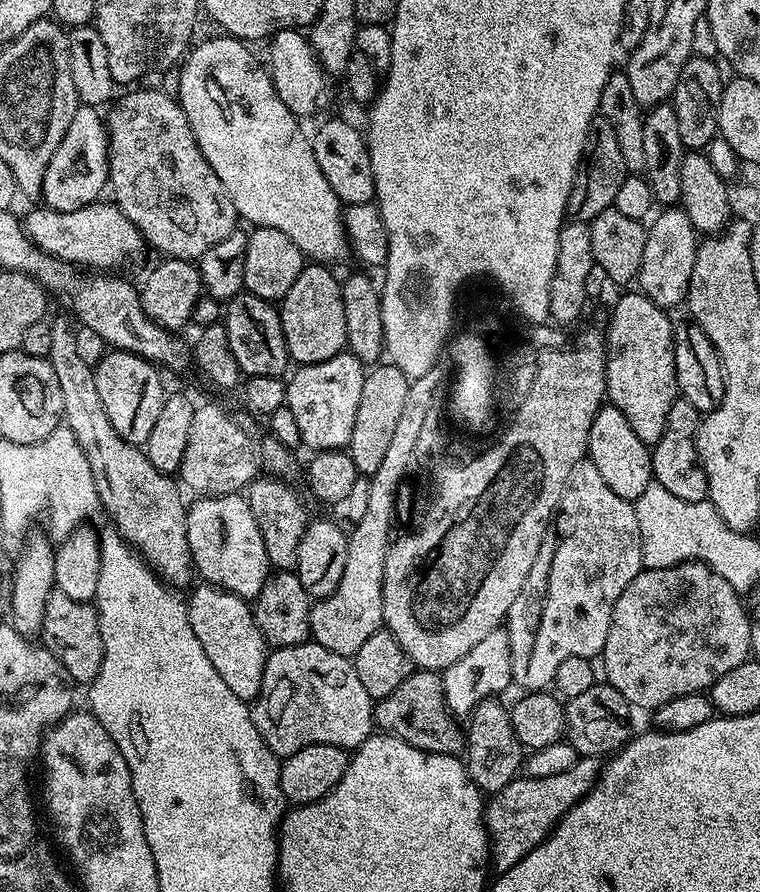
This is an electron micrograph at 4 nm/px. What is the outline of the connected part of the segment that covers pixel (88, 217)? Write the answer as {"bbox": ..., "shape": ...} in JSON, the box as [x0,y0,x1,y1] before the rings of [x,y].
{"bbox":[23,202,146,270],"shape":[[[89,202],[86,206],[69,212],[59,212],[50,207],[39,206],[40,208],[34,209],[33,212],[23,213],[24,233],[32,239],[34,246],[38,246],[46,254],[64,260],[70,265],[85,264],[88,270],[116,270],[119,264],[134,259],[143,248],[146,248],[146,241],[143,234],[134,226],[134,222],[126,218],[124,211],[115,202],[96,203],[100,202]]]}

